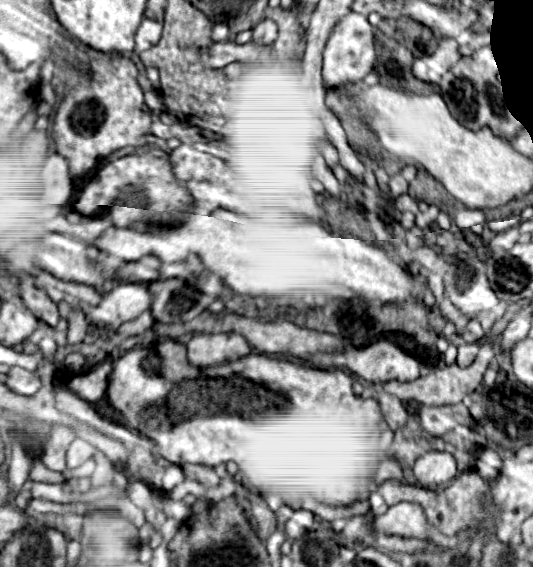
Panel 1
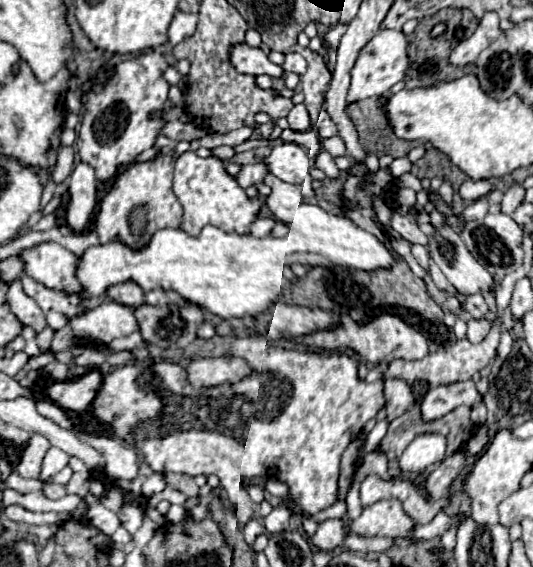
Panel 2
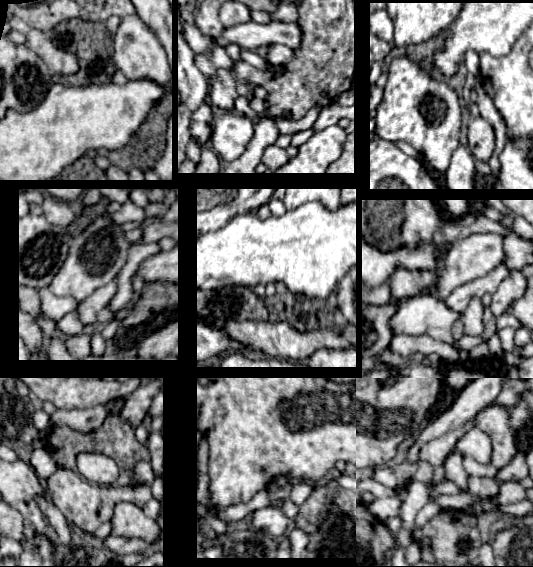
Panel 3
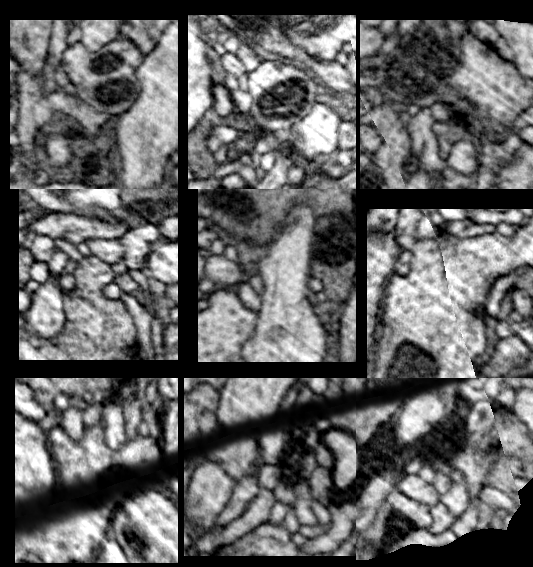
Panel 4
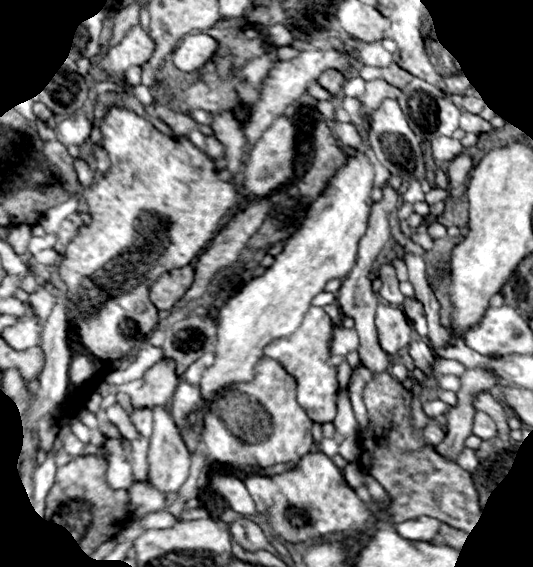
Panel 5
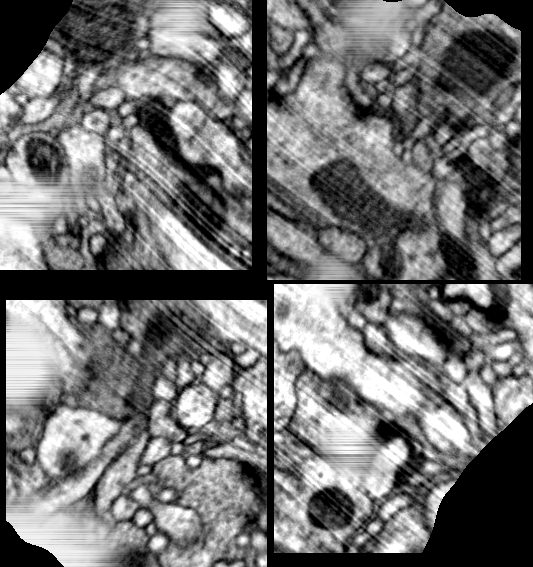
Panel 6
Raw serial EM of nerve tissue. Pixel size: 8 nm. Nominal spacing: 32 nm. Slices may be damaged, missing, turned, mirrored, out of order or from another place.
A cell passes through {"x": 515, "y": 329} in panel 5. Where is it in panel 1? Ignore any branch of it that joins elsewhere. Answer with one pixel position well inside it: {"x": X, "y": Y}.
{"x": 350, "y": 51}

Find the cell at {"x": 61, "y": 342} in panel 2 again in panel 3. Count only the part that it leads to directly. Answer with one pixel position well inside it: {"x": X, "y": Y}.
{"x": 472, "y": 319}

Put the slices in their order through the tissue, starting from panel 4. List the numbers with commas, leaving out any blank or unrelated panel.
4, 6, 2, 1, 3, 5

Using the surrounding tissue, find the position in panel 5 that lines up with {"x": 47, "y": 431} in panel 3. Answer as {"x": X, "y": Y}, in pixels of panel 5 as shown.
{"x": 264, "y": 34}

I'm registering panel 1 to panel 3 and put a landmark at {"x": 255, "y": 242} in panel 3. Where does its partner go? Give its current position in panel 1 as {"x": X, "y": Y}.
{"x": 331, "y": 257}

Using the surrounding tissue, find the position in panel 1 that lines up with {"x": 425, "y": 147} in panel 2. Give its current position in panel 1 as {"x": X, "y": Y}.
{"x": 416, "y": 167}

